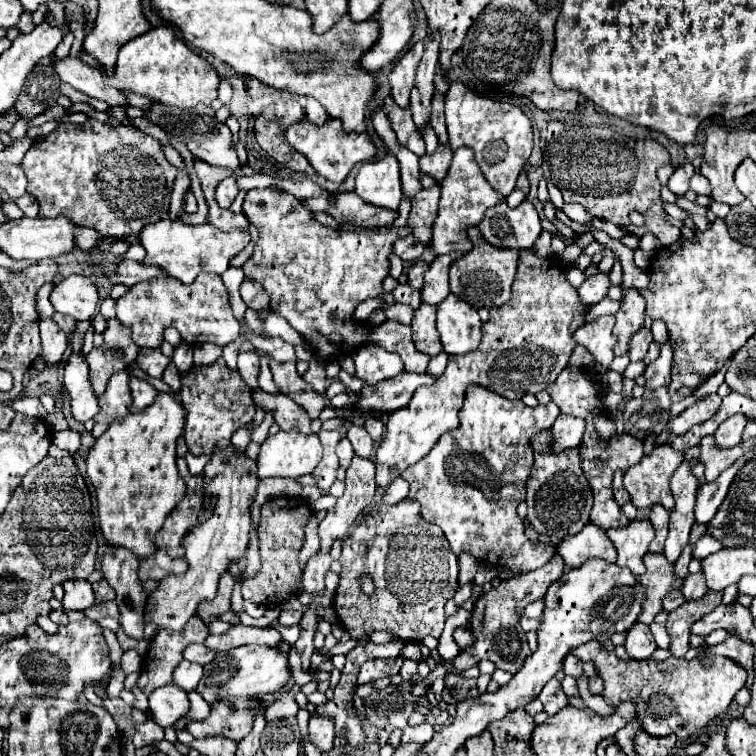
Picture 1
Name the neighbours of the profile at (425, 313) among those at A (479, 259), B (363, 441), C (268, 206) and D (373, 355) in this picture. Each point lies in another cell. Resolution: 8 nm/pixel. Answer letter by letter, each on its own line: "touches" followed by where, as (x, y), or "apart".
A: apart
B: apart
C: touches (415, 346)
D: apart

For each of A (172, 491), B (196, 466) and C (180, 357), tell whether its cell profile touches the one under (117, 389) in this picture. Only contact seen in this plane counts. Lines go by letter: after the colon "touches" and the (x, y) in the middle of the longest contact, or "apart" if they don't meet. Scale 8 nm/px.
A: touches (119, 418)
B: apart
C: apart

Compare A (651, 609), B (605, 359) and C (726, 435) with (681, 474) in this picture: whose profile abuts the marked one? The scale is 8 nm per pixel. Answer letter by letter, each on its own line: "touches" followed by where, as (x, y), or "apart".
A: touches (667, 558)
B: apart
C: apart

